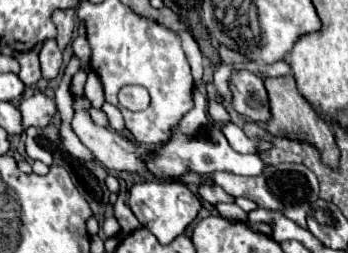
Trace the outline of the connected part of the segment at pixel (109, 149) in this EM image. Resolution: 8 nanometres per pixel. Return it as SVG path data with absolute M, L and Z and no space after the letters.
M71 93L71 99L73 99L73 121L71 121L71 127L75 131L75 135L81 139L81 143L93 153L93 157L97 161L101 161L107 169L113 169L113 171L137 171L139 175L147 177L149 181L155 181L155 177L149 175L149 171L145 169L145 163L141 159L141 155L145 155L147 151L135 147L133 143L129 143L123 135L119 135L117 131L113 129L105 129L105 127L99 127L91 121L91 101L85 97L85 95L73 95Z

